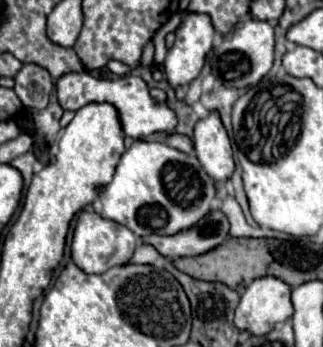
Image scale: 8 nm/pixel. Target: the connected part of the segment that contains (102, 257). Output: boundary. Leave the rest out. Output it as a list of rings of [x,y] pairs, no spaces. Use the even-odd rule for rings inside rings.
[[[82,212],[74,228],[72,260],[80,270],[88,274],[102,274],[112,266],[126,264],[134,252],[134,246],[136,246],[136,236],[126,226],[116,224],[114,220],[106,220],[96,212]]]

